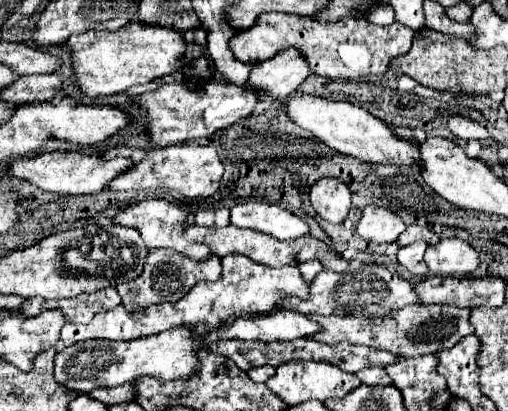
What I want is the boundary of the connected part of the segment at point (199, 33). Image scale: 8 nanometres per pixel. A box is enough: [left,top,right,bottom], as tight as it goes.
[183,28,207,56]

